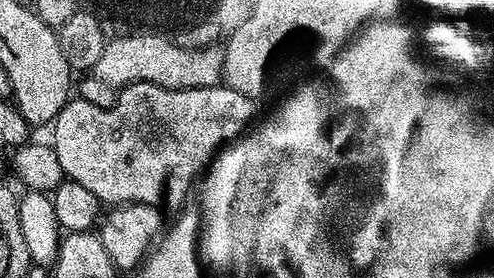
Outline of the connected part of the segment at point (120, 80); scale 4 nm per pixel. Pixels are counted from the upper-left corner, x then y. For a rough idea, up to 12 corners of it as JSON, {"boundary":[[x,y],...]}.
{"boundary":[[108,40],[92,72],[117,90],[219,87],[221,47]]}

